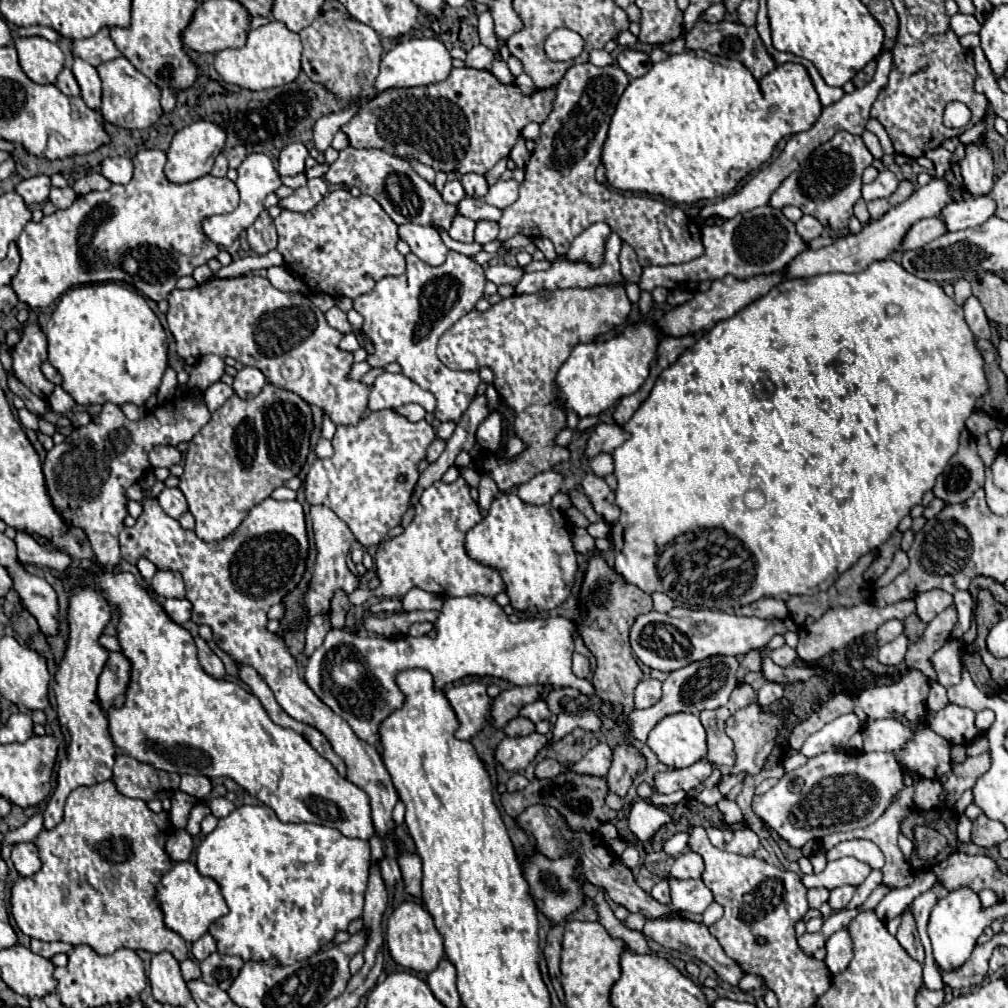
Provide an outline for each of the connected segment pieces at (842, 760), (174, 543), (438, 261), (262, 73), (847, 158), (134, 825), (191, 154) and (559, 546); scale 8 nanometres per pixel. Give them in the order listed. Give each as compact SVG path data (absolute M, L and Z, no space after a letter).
M823 752L813 756L805 766L787 772L771 790L753 798L753 812L775 830L793 848L803 848L809 840L821 840L833 832L849 832L865 828L875 822L885 808L891 804L895 794L903 790L903 768L889 752L863 752L861 756L849 758L845 752Z
M147 498L141 504L143 514L137 518L137 524L119 534L123 560L137 564L139 558L147 558L157 566L157 570L175 570L183 574L187 600L193 604L191 620L195 624L207 624L213 630L213 642L235 662L253 666L273 690L279 706L291 718L317 728L329 740L337 756L345 760L347 780L367 792L375 830L379 834L393 836L395 822L391 812L399 796L381 754L377 748L359 740L349 724L327 708L315 692L311 692L307 682L299 678L295 660L283 638L271 634L265 626L267 610L273 604L279 604L281 598L297 586L305 572L309 544L301 504L297 500L277 502L267 498L249 510L233 534L219 542L205 542L193 530L181 528L175 518L163 512L155 498Z
M407 222L398 227L398 234L401 240L409 244L411 252L429 266L441 266L445 262L449 250L435 228Z
M273 20L257 30L249 30L247 42L243 48L221 50L215 54L215 70L229 84L237 84L247 90L265 90L289 84L301 72L301 40L299 34L291 32L285 24Z
M845 130L835 132L835 136L821 144L799 168L797 172L789 174L783 184L771 196L773 208L783 206L797 206L803 214L815 216L825 228L843 230L853 216L853 204L861 198L861 174L867 166L873 164L873 156L867 150L861 136L853 136Z
M113 780L73 790L63 822L37 836L43 868L13 884L11 908L17 926L31 938L85 944L97 954L131 948L151 954L171 952L175 960L185 960L187 944L163 924L163 912L155 900L157 882L173 868L165 850L171 830L169 812L151 812L143 800L117 792Z
M193 122L185 128L181 128L173 140L171 146L167 150L167 164L165 164L165 178L173 184L185 184L191 182L195 178L201 178L205 174L211 172L215 158L219 156L219 152L225 146L225 132L213 124L213 122Z
M511 492L499 494L493 500L487 516L467 532L465 550L475 562L495 568L501 574L511 606L521 612L547 612L551 608L557 608L569 596L577 572L577 556L571 546L569 522L565 520L565 516L559 510L555 510L551 504L529 506Z

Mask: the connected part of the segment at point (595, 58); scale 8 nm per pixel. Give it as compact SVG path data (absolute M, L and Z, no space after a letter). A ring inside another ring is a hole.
M591 50L589 52L589 62L595 64L595 66L609 66L609 64L613 64L613 58L605 50Z

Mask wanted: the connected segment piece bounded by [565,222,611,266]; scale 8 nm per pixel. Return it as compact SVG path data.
M597 222L589 226L583 234L579 234L565 254L569 260L585 260L593 266L599 266L603 262L603 242L609 236L609 226L603 222Z

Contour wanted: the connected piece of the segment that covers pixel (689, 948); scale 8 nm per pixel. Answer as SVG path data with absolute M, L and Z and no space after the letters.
M671 916L667 920L647 920L645 926L643 926L643 934L651 940L655 940L657 944L665 946L665 948L671 948L671 950L677 950L677 952L683 952L683 954L689 954L701 962L705 962L707 966L711 966L717 976L721 980L725 980L727 984L731 986L737 986L739 980L745 976L743 968L739 968L739 964L735 964L735 960L731 960L721 944L715 940L715 936L711 936L711 932L707 930L705 924L699 924L699 922L693 922L689 918L683 918L683 916Z

